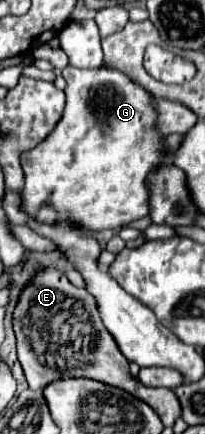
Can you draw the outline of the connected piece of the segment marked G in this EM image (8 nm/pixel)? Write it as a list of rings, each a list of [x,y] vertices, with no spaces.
[[[66,66],[62,76],[68,84],[64,116],[46,142],[22,156],[26,174],[24,210],[46,224],[76,220],[88,232],[114,230],[148,216],[150,192],[146,178],[172,156],[166,148],[166,136],[156,128],[154,98],[126,74],[106,66],[92,70]]]

